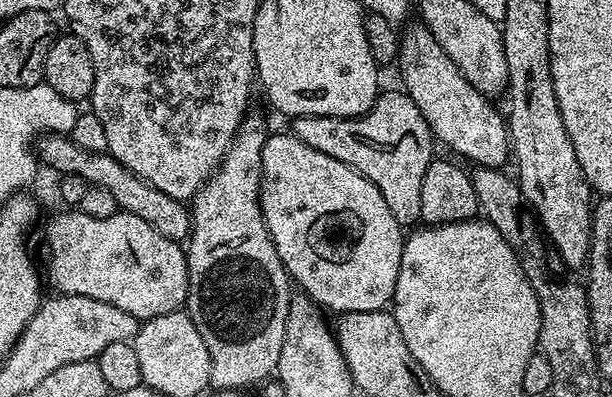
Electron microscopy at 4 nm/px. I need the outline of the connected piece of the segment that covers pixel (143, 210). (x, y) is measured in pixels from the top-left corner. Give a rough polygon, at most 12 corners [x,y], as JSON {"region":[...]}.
{"region":[[71,136],[35,142],[41,166],[106,187],[117,206],[154,231],[187,242],[185,202],[158,191],[111,153],[85,151]]}

